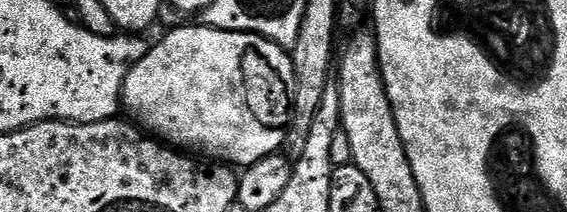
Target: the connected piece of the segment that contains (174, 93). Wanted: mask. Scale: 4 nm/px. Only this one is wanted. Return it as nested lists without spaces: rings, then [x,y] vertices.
[[[198,25],[198,27],[177,27],[170,35],[163,36],[157,44],[154,42],[146,55],[129,71],[129,76],[125,79],[123,107],[124,110],[127,109],[134,115],[132,118],[150,136],[164,141],[168,146],[180,149],[185,153],[200,153],[210,160],[220,161],[237,169],[244,169],[263,157],[278,154],[284,148],[286,128],[289,126],[289,117],[293,114],[294,87],[295,69],[293,68],[292,54],[286,48],[274,43],[272,39],[265,39],[261,35],[253,35],[249,31],[220,31],[218,27],[207,27],[204,25]]]

